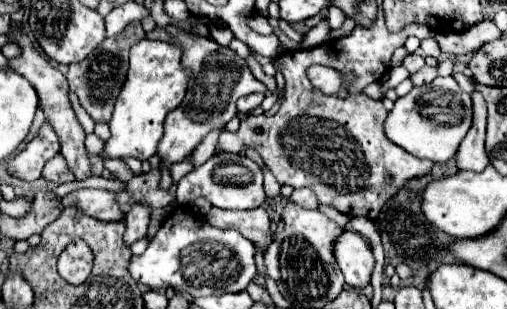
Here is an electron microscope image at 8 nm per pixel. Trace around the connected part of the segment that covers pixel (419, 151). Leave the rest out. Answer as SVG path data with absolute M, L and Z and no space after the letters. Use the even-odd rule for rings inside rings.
M424 85L412 88L412 91L408 95L404 95L404 97L398 97L396 103L394 103L394 109L388 113L388 117L384 121L384 133L386 133L386 137L392 143L396 143L398 147L406 149L414 157L430 159L434 163L446 163L456 153L460 141L464 139L464 135L470 129L470 125L472 125L472 111L468 109L466 117L458 125L438 125L436 121L426 119L426 117L420 115L418 105L420 105L422 95L426 92L428 92L428 86Z

